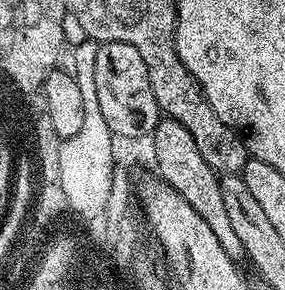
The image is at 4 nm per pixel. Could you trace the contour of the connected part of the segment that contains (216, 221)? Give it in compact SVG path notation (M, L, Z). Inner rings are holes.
M162 116L151 135L152 141L153 161L157 164L158 175L162 177L160 180L178 192L191 205L192 210L211 227L215 239L222 244L223 251L226 251L229 258L236 262L244 260L245 248L235 235L233 224L227 215L227 207L223 204L219 175L209 166L207 159L199 155L199 147L195 147L195 139L191 139L191 131L187 131L183 123Z

